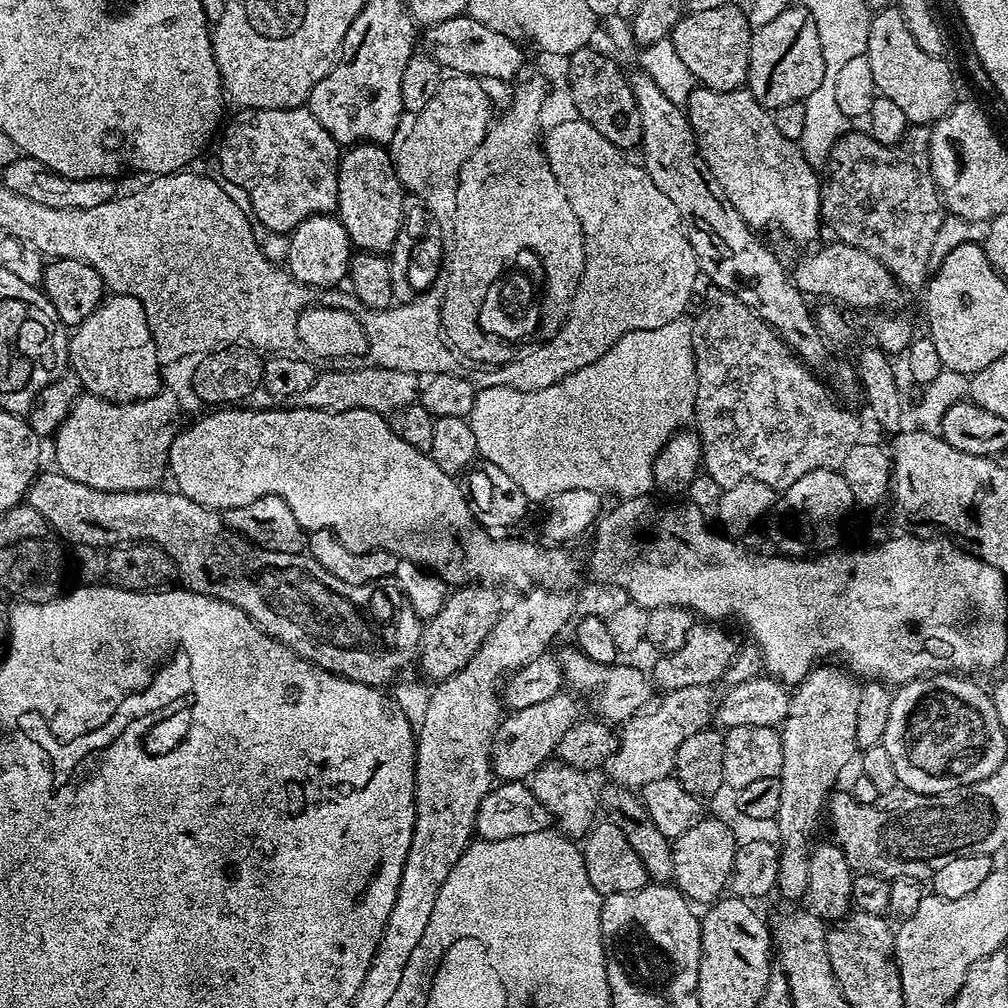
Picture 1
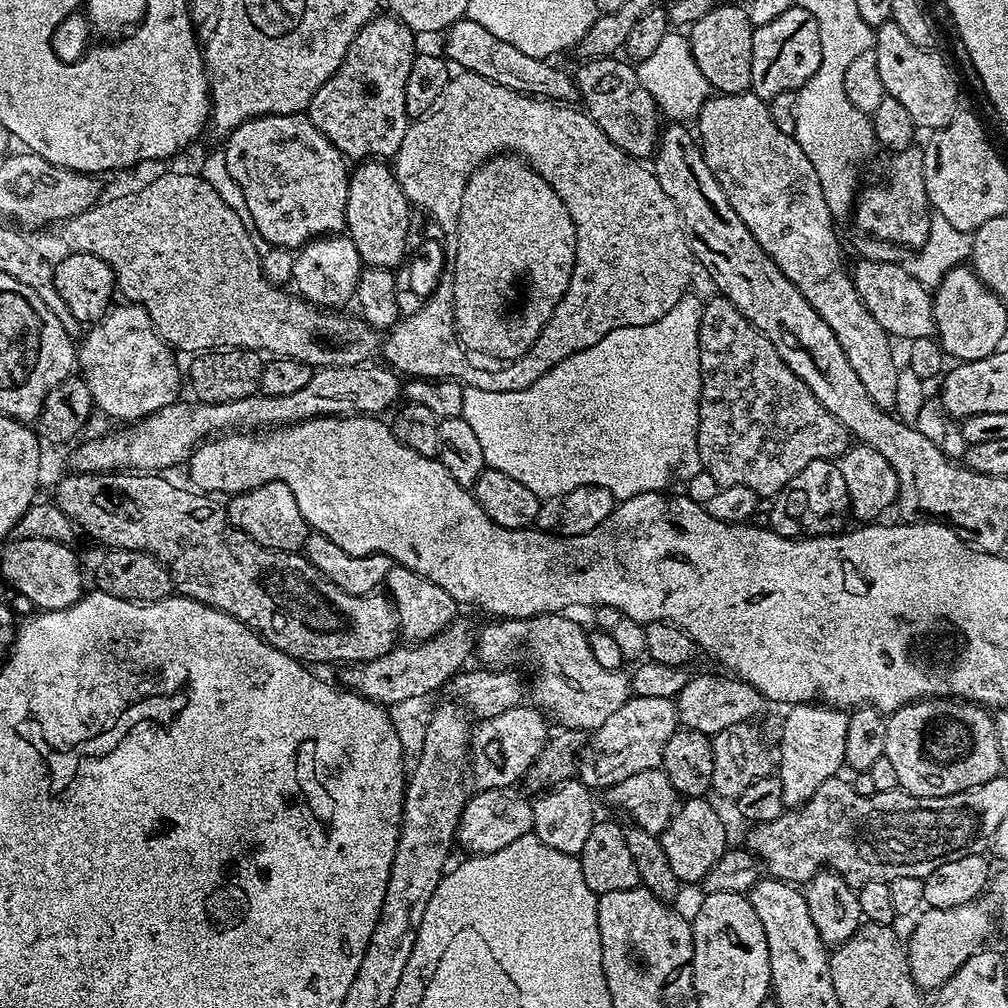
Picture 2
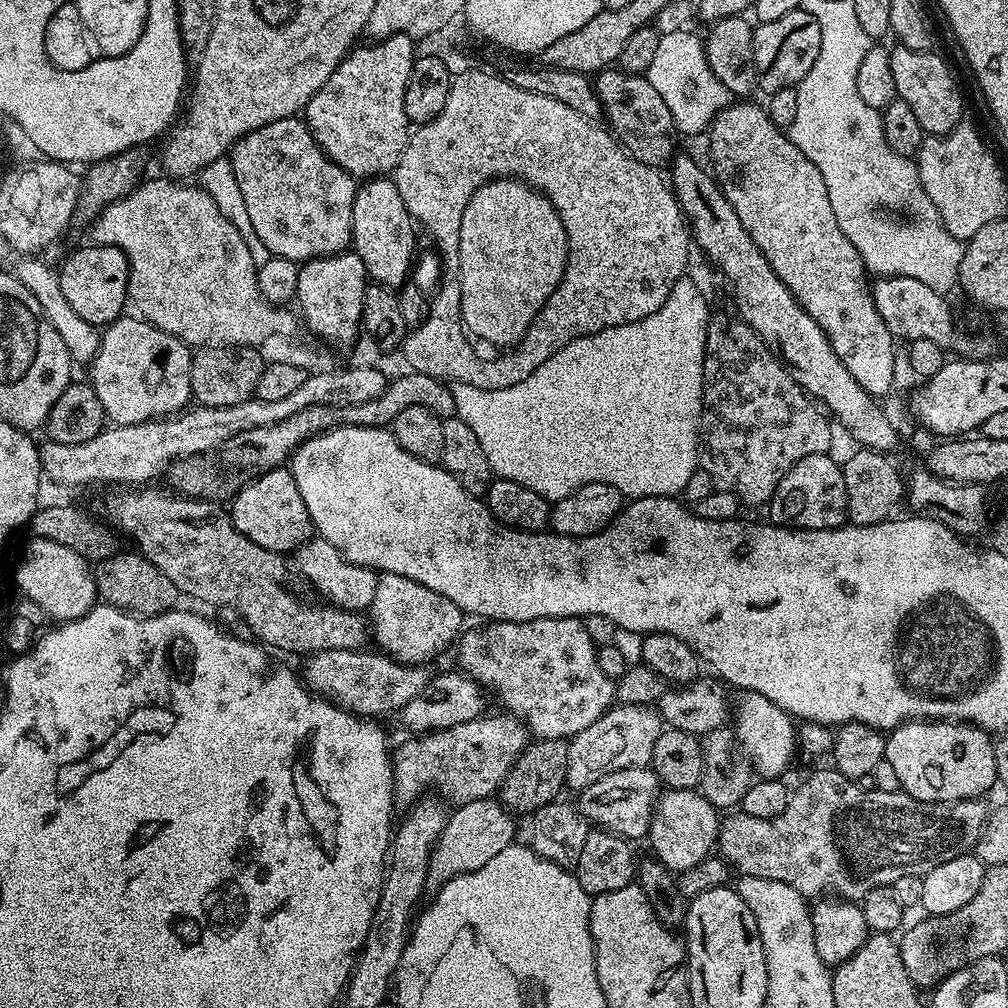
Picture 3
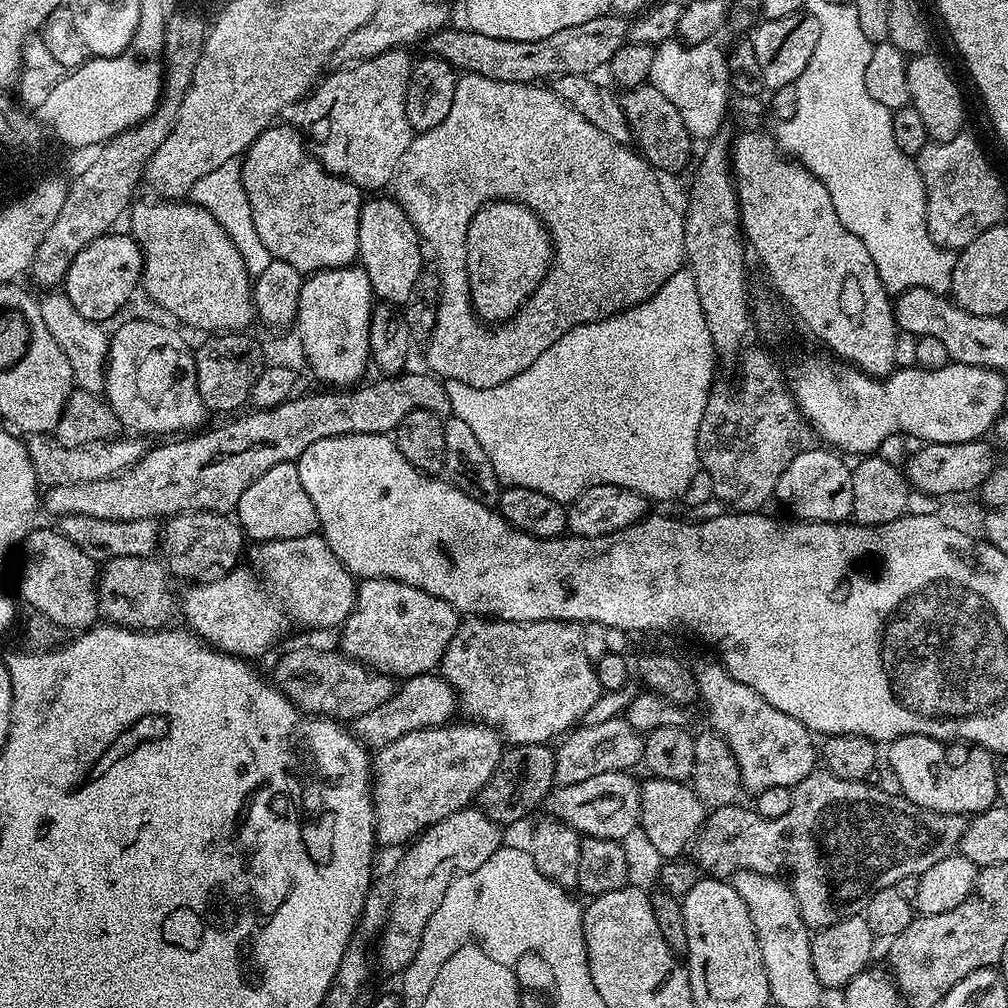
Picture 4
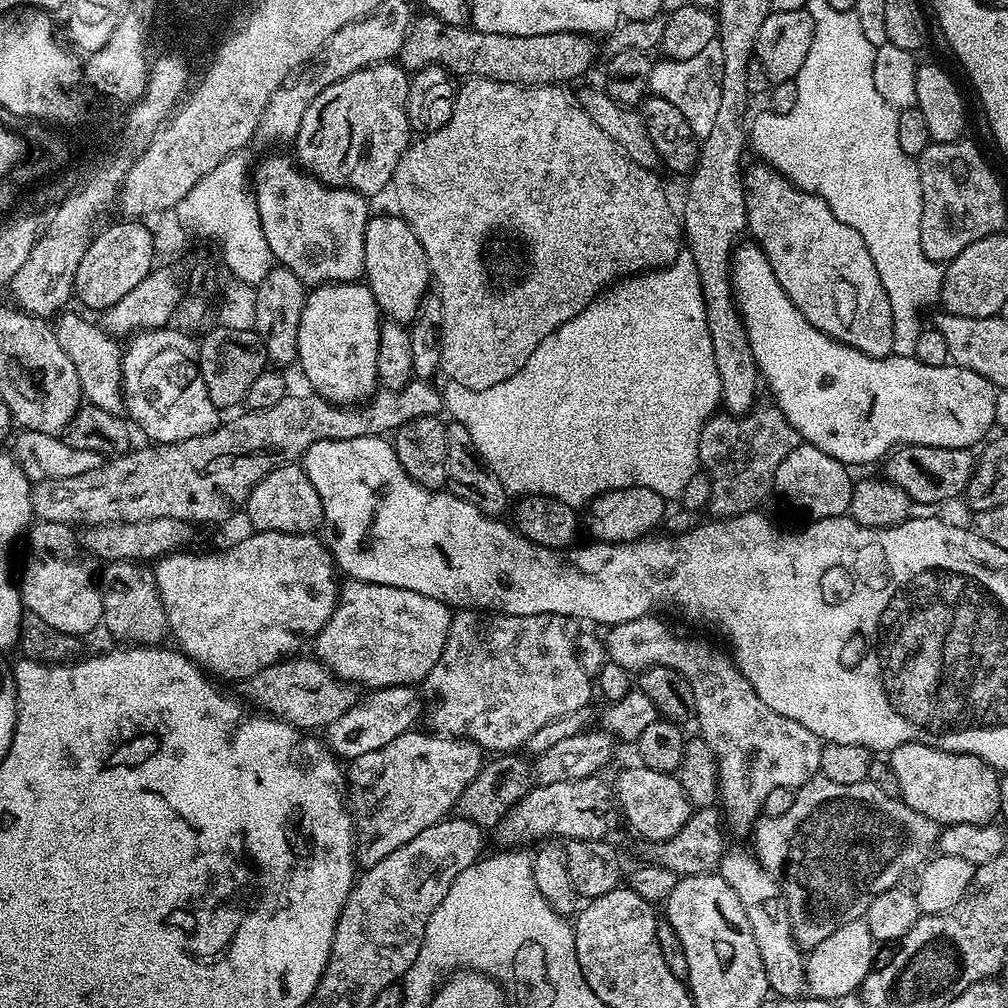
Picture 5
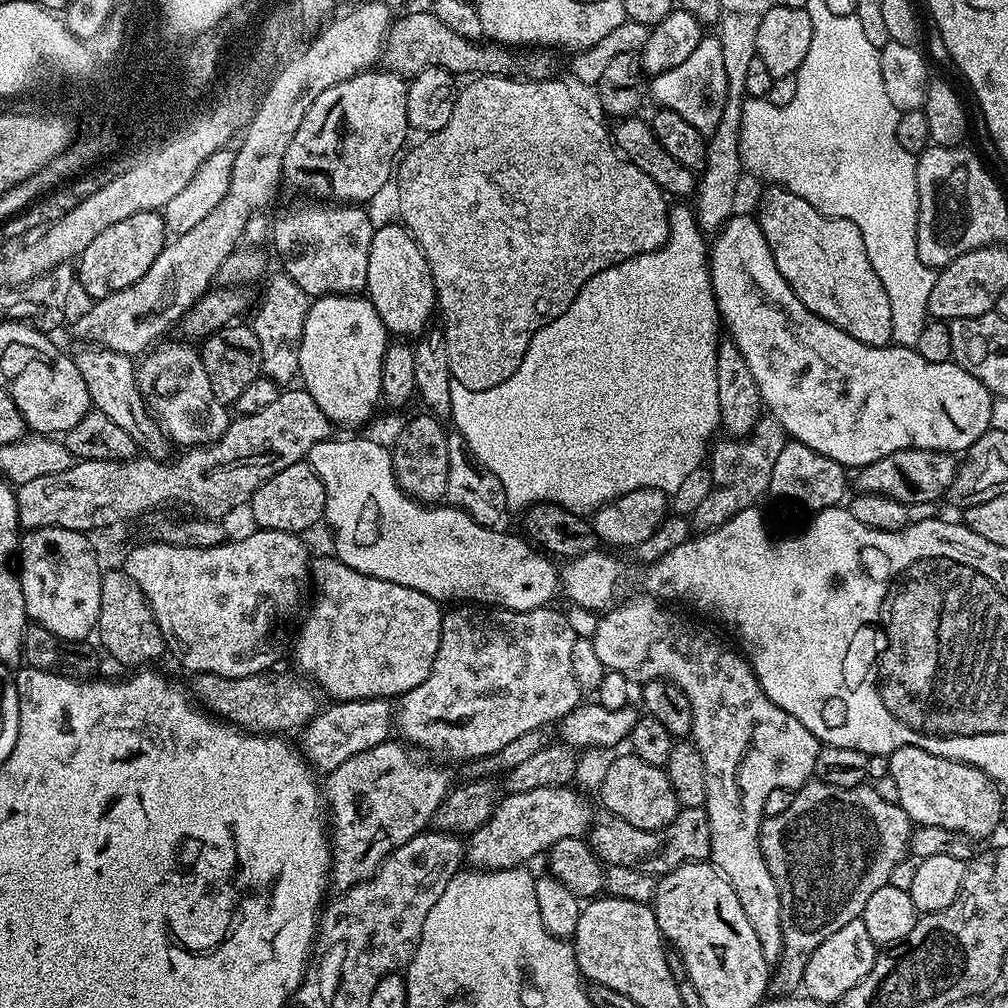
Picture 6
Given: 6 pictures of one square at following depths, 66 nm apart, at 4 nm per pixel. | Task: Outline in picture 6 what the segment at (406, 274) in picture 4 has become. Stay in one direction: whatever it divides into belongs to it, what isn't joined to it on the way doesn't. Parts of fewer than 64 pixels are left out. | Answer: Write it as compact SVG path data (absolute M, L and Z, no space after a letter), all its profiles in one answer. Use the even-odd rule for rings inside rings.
M403 223L384 224L375 229L370 242L370 270L366 274L366 295L389 334L396 338L416 338L429 327L432 312L437 311L436 287L430 266Z

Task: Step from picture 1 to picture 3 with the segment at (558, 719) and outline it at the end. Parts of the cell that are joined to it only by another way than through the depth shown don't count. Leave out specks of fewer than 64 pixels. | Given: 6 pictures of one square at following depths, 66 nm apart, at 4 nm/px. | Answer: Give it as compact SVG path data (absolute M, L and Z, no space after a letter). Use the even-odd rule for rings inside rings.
M485 714L470 722L462 722L453 728L442 728L438 732L417 735L408 738L400 749L395 749L392 757L392 783L394 785L394 800L397 805L411 806L421 799L427 788L437 788L445 801L453 800L453 805L459 806L466 802L478 802L495 797L500 790L500 784L510 774L514 762L524 753L530 743L530 733L524 723L511 714L491 716Z

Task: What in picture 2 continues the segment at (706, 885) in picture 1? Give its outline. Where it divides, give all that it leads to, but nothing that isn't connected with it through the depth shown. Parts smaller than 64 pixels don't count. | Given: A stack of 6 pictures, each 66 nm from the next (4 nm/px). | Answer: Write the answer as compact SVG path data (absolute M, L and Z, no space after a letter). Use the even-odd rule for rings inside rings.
M708 798L685 799L672 815L672 821L659 835L662 850L666 850L666 859L684 886L699 885L710 866L714 866L714 862L718 862L730 847L724 820L716 813L716 808L710 801Z

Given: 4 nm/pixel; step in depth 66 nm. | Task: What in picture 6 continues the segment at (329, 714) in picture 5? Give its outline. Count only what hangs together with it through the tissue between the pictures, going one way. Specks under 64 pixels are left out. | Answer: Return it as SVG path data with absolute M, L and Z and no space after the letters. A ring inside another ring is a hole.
M276 671L259 672L246 678L222 678L209 672L201 672L191 677L190 692L213 716L227 720L246 732L288 734L284 732L291 728L303 729L318 715L322 708L321 697L307 679Z

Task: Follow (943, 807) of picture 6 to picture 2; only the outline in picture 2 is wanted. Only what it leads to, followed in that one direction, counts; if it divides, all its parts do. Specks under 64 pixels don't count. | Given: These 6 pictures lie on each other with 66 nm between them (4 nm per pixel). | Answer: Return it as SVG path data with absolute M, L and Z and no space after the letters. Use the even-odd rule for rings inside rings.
M929 698L904 704L887 717L885 758L894 766L896 783L915 796L945 796L958 794L967 788L985 784L1001 775L997 735L993 713L989 709L966 700Z

